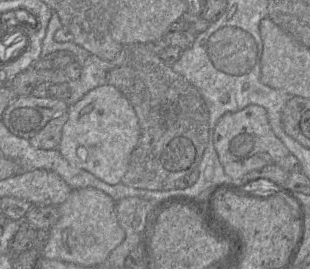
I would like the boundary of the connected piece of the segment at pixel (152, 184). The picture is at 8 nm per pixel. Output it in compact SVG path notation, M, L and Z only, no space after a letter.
M143 43L123 46L120 53L111 61L107 84L114 86L131 103L140 127L138 144L130 156L128 169L121 183L129 187L154 191L175 189L178 180L198 167L208 144L209 111L200 92Z

